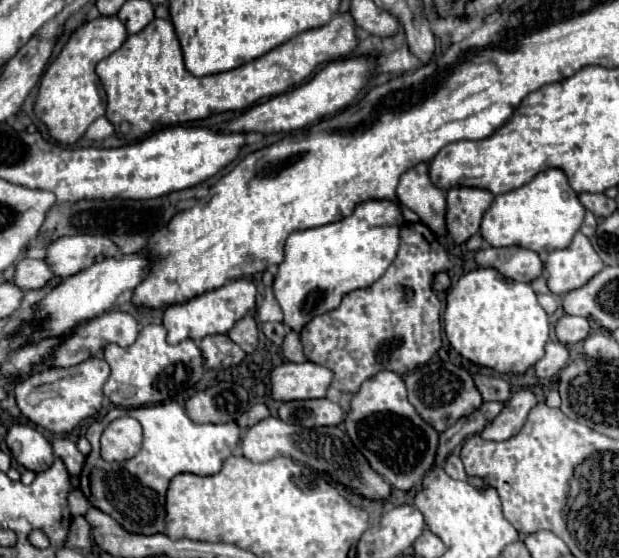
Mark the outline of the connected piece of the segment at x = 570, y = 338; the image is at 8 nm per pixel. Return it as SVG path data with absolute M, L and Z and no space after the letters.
M565 314L563 318L557 320L555 334L557 334L559 342L563 342L563 344L573 344L579 340L585 340L589 334L589 322L581 316Z

